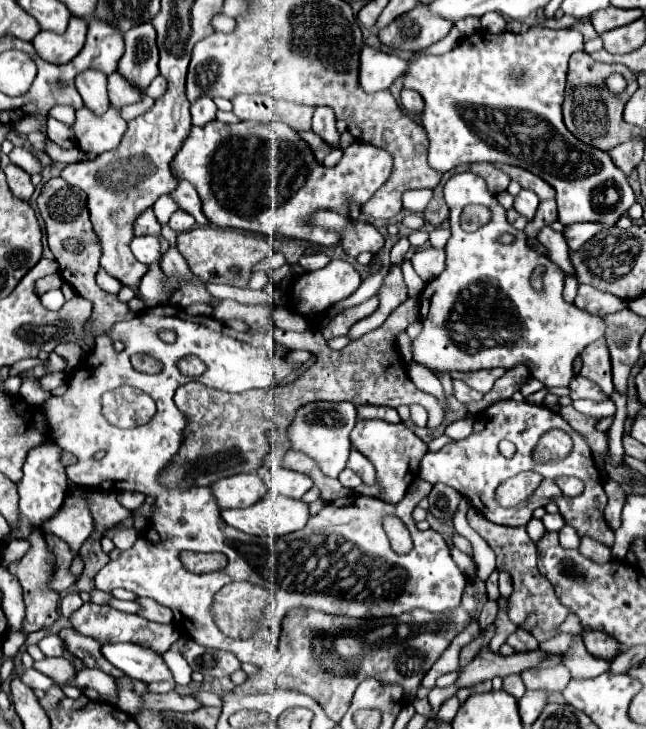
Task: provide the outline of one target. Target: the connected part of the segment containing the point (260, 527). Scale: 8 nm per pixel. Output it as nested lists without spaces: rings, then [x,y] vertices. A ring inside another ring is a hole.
[[[267,493],[247,509],[225,509],[221,517],[231,527],[258,537],[282,537],[305,527],[309,507],[303,501]]]

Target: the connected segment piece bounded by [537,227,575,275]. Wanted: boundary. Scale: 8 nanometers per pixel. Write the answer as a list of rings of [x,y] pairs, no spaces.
[[[543,227],[543,231],[539,231],[537,241],[547,249],[547,255],[567,273],[567,275],[575,275],[575,269],[569,261],[569,247],[563,239],[561,233],[553,231],[551,227]]]

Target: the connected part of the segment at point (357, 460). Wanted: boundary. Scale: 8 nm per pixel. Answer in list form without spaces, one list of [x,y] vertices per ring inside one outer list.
[[[351,451],[351,455],[349,455],[349,463],[347,463],[347,467],[351,469],[351,471],[355,471],[361,479],[363,479],[363,483],[365,485],[373,485],[375,481],[377,481],[377,473],[375,473],[375,467],[371,465],[371,461],[367,459],[367,457],[363,457],[359,451]]]

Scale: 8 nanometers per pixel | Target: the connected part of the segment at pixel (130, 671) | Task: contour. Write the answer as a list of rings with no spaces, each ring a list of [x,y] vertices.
[[[103,643],[101,653],[111,665],[121,669],[131,679],[145,683],[173,679],[173,673],[165,665],[165,661],[159,659],[159,655],[135,643]]]

